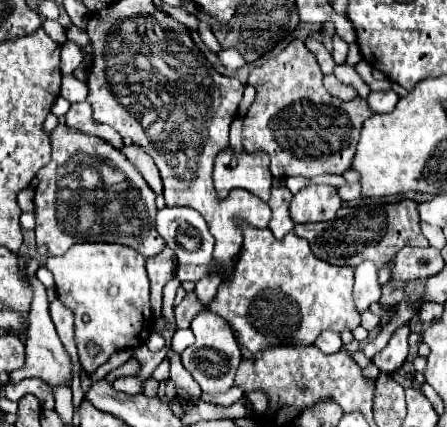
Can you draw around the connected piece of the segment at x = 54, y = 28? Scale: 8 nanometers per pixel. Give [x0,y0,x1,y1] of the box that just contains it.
[43,21,67,43]

